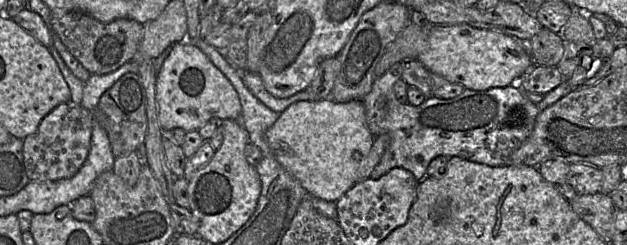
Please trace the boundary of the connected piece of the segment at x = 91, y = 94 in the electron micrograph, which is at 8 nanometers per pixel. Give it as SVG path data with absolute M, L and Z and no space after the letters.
M129 61L109 74L91 74L90 78L84 83L81 105L87 110L95 112L98 109L101 96L128 72L138 73L138 63L136 61Z

